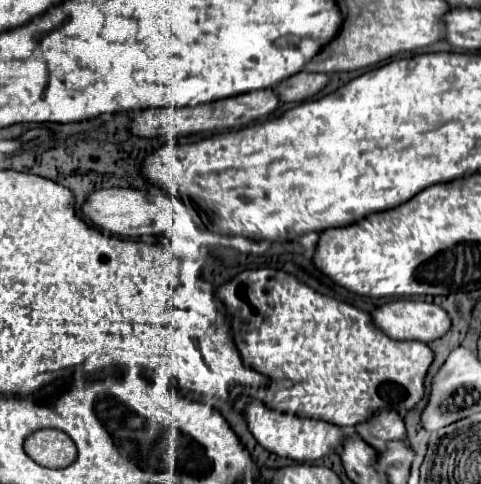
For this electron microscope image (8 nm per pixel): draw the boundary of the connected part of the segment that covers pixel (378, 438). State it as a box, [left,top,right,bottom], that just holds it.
[356,411,406,451]

